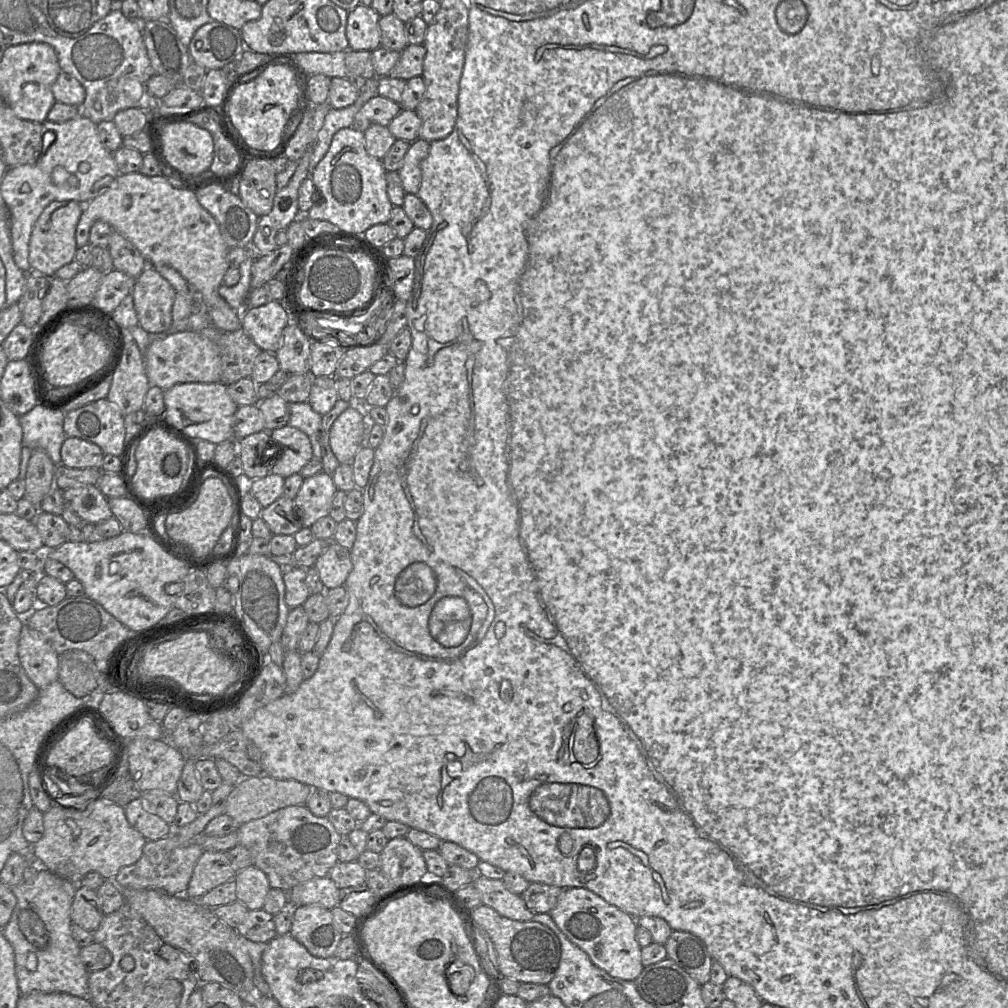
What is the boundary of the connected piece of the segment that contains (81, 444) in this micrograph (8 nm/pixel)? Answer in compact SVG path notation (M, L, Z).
M67 437L61 446L62 465L69 468L102 468L102 449L87 440Z

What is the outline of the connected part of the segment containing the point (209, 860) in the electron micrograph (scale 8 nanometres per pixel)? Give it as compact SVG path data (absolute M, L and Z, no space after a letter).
M204 851L197 860L185 895L190 899L200 899L213 888L234 880L237 872L233 868L228 852Z

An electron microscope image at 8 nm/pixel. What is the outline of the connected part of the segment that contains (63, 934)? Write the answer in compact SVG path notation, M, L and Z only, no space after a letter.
M40 868L33 883L9 887L17 899L3 935L14 950L15 974L20 995L33 992L67 993L89 998L88 976L81 958L81 947L71 934L71 906L77 883Z

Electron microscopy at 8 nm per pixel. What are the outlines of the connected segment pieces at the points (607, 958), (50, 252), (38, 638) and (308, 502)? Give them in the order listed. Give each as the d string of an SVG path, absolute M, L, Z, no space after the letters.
M585 888L563 889L550 915L565 936L610 976L635 981L642 972L642 948L636 941L637 920L594 892Z
M68 201L55 209L53 202L44 208L35 222L29 241L29 265L32 272L41 272L47 276L54 276L59 268L72 262L77 250L76 227L85 204Z
M25 622L20 633L18 656L27 677L38 689L58 680L59 655L42 634Z
M324 471L304 478L294 498L295 510L300 513L303 527L311 527L316 521L329 515L336 491L332 475Z

